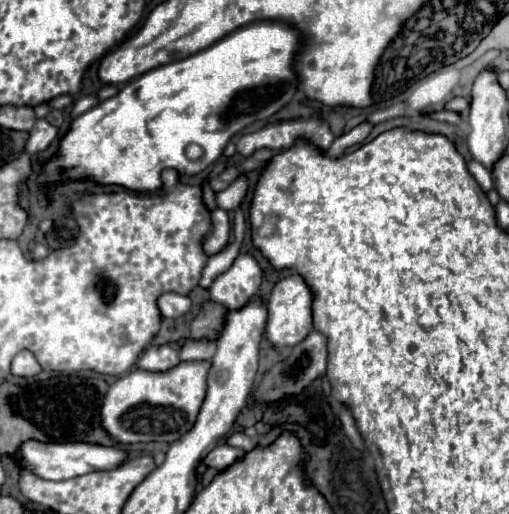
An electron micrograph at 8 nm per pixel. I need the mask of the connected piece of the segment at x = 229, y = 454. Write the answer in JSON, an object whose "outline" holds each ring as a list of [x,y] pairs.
{"outline":[[[218,444],[202,462],[210,468],[216,468],[216,470],[224,470],[228,468],[232,462],[236,462],[238,458],[244,456],[244,450],[238,450],[238,448],[232,448],[228,444]]]}

